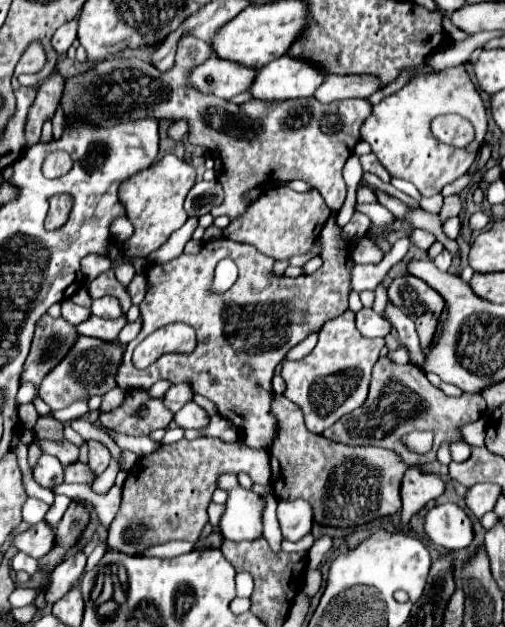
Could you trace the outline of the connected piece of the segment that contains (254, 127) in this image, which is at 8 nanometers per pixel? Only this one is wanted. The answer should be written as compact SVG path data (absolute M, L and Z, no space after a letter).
M184 35L179 41L176 65L166 73L160 73L158 69L154 69L148 63L148 59L110 55L108 59L94 63L88 71L76 73L66 79L64 93L60 99L64 119L84 119L84 123L92 123L98 127L106 127L106 123L128 123L142 117L150 117L150 119L156 117L158 121L166 119L170 123L184 119L188 123L188 143L196 147L206 147L212 153L212 159L216 161L216 167L218 167L218 173L216 173L218 183L224 187L224 193L226 193L223 203L210 212L214 218L226 215L230 219L238 219L240 213L244 213L244 209L250 203L246 193L254 187L260 187L276 179L308 181L320 191L320 195L324 197L324 201L332 211L340 211L347 195L342 169L352 154L354 145L360 139L360 125L370 115L372 105L366 99L344 99L330 105L322 105L312 97L290 99L290 101L256 101L254 99L242 105L234 105L226 99L200 93L198 89L188 85L186 73L194 65L204 63L204 59L208 57L212 57L210 45L204 41L198 41L192 35Z

